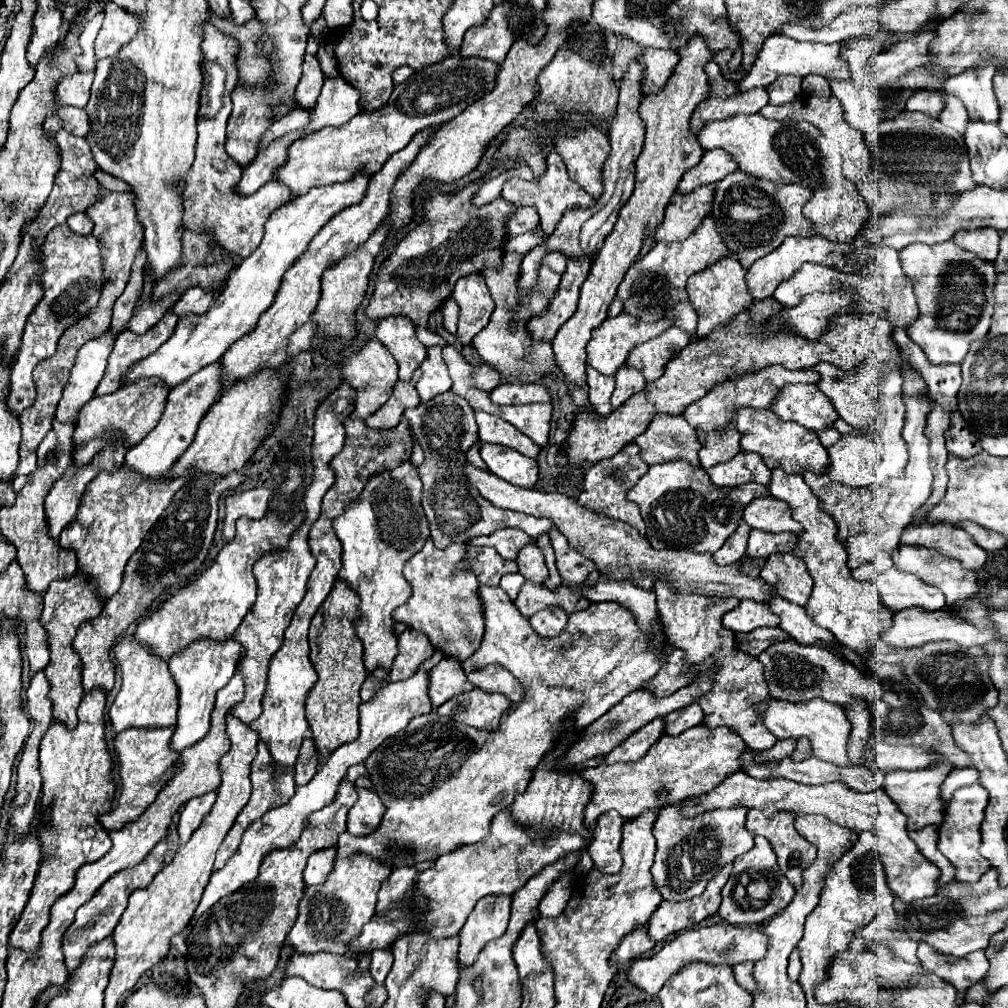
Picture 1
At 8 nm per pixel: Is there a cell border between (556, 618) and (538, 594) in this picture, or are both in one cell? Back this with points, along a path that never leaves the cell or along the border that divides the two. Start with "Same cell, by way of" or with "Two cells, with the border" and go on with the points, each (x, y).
Two cells, with the border (529, 620), (533, 618), (533, 615), (540, 614), (540, 612), (543, 612), (544, 609), (549, 609), (549, 607), (563, 609), (565, 613), (569, 614)

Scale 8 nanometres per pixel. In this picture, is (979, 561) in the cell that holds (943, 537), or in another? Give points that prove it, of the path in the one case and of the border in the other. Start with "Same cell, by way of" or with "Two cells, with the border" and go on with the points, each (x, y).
Same cell, by way of (944, 542)

